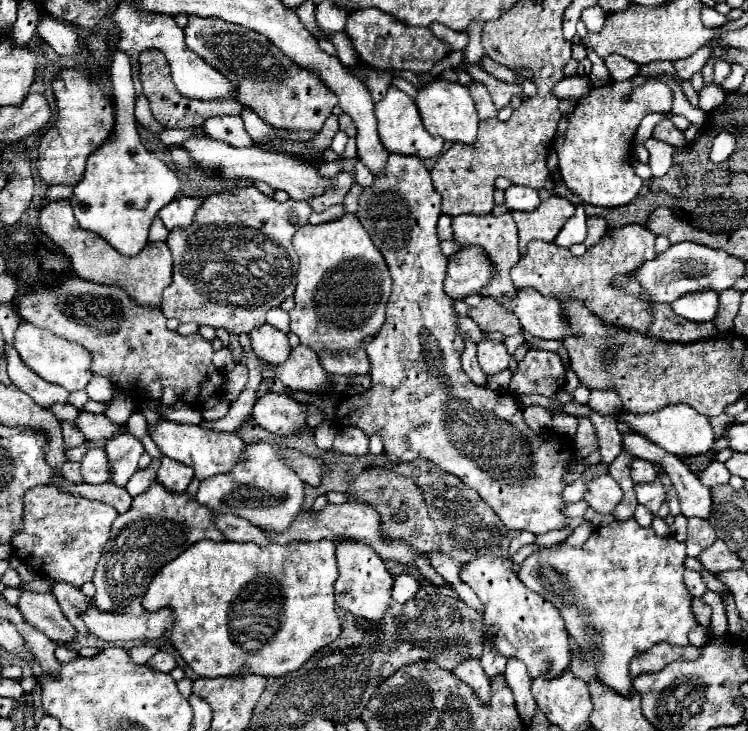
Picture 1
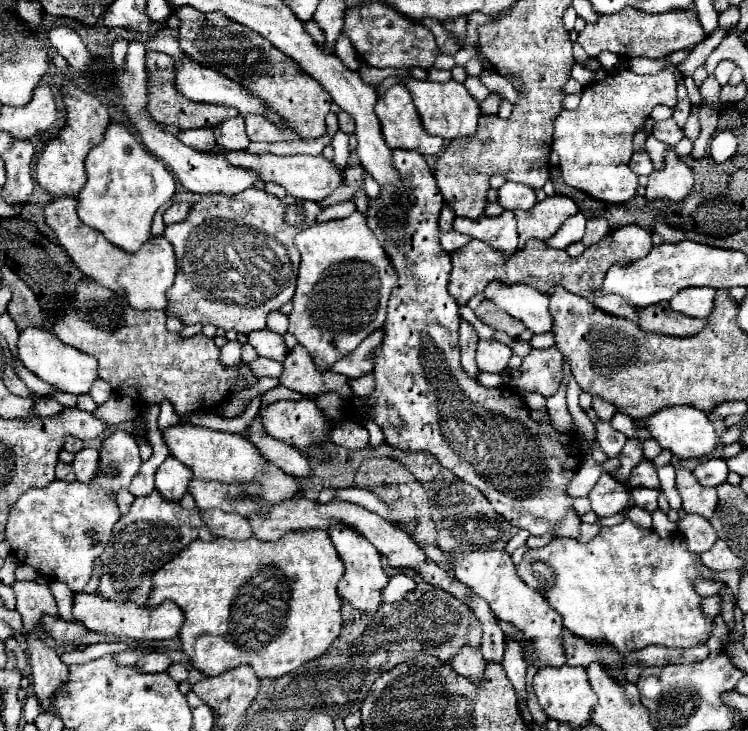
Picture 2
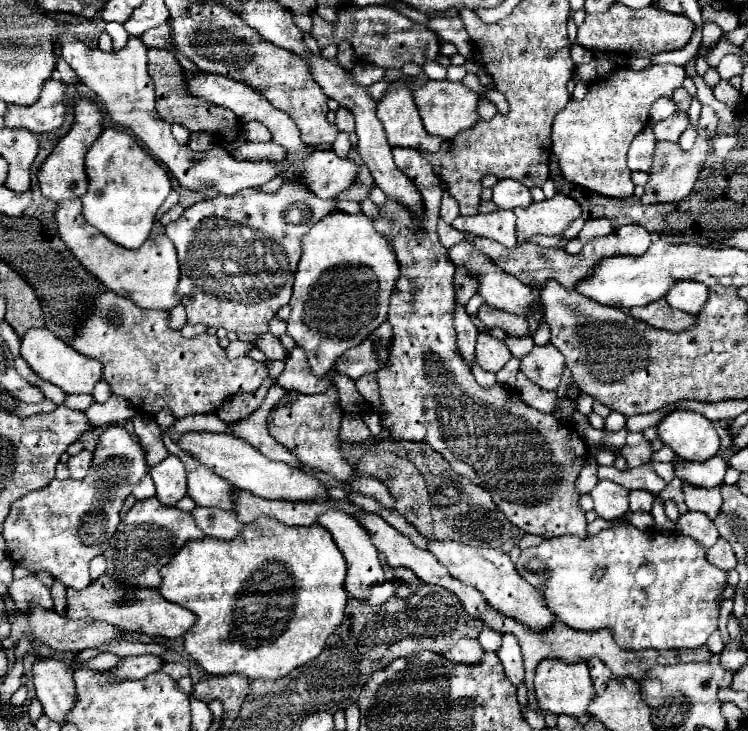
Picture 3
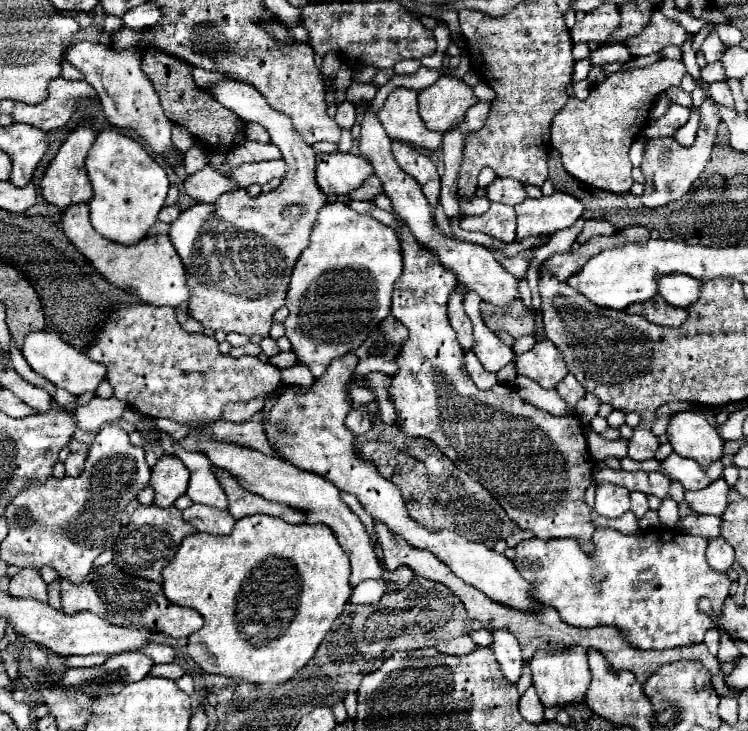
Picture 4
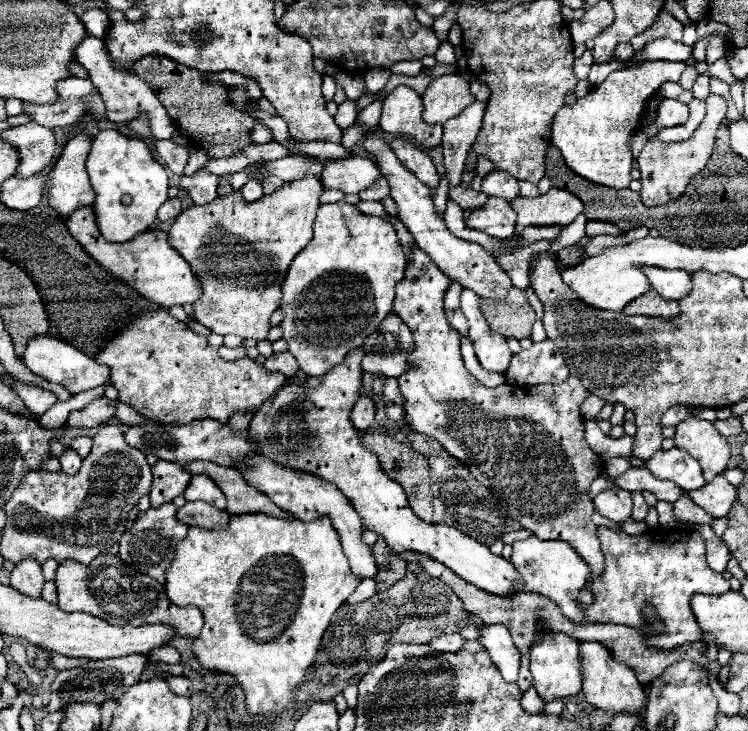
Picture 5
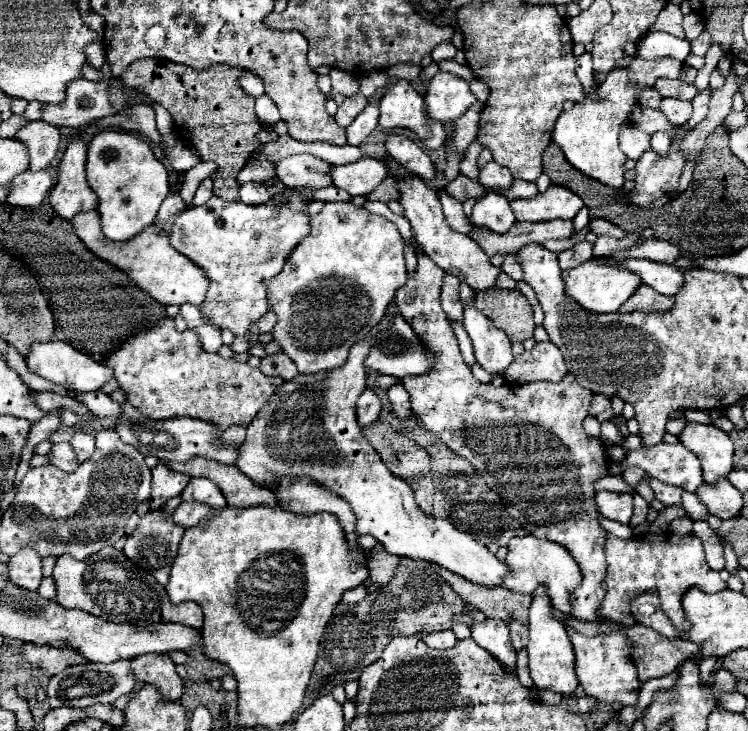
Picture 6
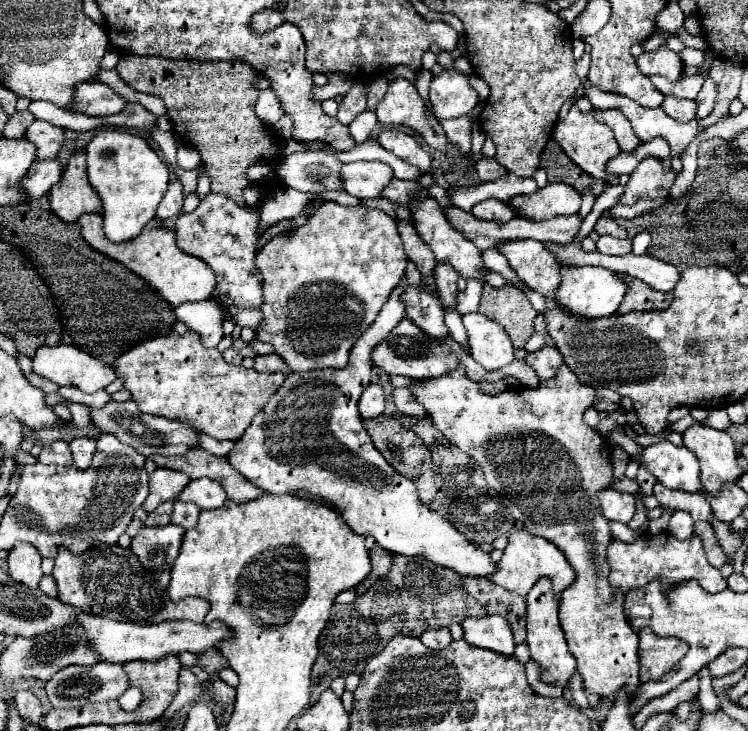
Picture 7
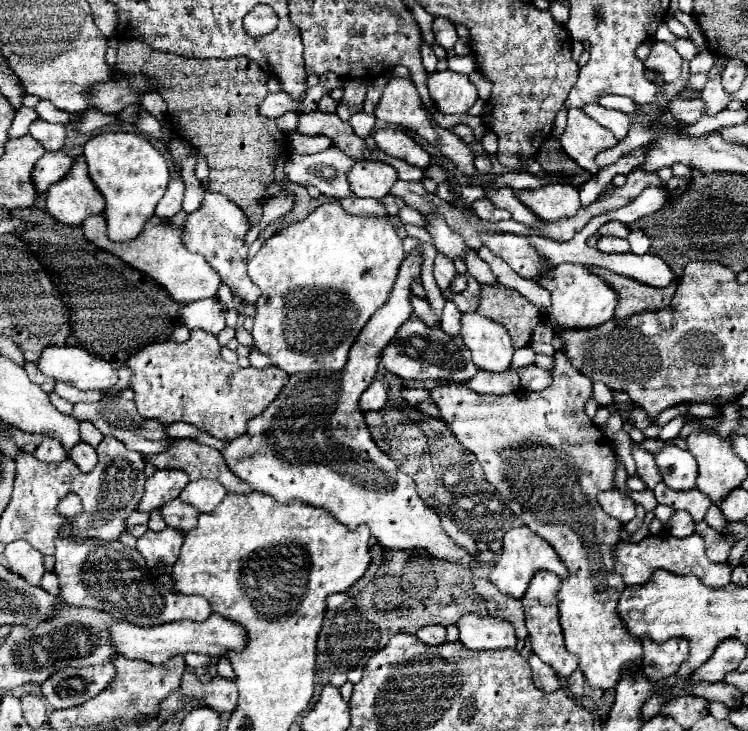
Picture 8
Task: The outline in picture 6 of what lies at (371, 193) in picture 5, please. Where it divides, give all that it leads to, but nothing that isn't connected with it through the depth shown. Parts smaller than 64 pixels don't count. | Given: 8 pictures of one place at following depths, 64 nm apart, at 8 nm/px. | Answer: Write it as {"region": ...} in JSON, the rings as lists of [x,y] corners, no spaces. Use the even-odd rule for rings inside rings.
{"region":[[[388,176],[384,180],[384,184],[380,184],[380,188],[376,188],[376,192],[368,194],[368,200],[380,200],[380,202],[392,202],[392,200],[400,200],[400,190],[398,190],[398,180]]]}

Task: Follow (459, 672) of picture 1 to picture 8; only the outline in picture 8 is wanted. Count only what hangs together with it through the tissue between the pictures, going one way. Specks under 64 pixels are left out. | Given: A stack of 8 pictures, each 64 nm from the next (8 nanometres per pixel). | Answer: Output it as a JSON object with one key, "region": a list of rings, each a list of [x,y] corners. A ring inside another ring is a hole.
{"region":[[[424,626],[416,634],[424,644],[442,644],[444,642],[444,626]]]}

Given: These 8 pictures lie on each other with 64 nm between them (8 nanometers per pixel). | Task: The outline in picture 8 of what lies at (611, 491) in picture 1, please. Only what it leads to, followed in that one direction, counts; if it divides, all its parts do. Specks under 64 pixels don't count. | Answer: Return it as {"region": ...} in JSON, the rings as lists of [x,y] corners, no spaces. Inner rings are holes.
{"region":[[[620,490],[600,492],[598,502],[600,502],[602,510],[604,510],[608,516],[620,520],[622,524],[630,522],[630,520],[636,516],[636,504],[634,504],[634,500],[632,500],[628,494],[620,492]]]}

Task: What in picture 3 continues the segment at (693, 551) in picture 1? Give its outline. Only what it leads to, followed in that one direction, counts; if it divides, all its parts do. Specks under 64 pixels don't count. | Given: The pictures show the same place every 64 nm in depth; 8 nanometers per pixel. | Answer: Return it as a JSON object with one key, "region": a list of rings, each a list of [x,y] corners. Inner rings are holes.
{"region":[[[684,512],[676,522],[676,530],[680,534],[686,534],[686,536],[698,540],[706,548],[710,548],[718,540],[718,530],[716,530],[714,522],[700,512]]]}

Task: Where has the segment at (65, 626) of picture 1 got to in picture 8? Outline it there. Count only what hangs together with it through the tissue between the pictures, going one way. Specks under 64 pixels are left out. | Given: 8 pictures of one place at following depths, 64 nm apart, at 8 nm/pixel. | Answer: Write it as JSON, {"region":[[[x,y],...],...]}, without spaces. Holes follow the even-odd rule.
{"region":[[[14,540],[6,544],[4,556],[8,560],[8,568],[22,578],[26,578],[30,584],[40,584],[44,568],[44,556],[26,540]]]}

